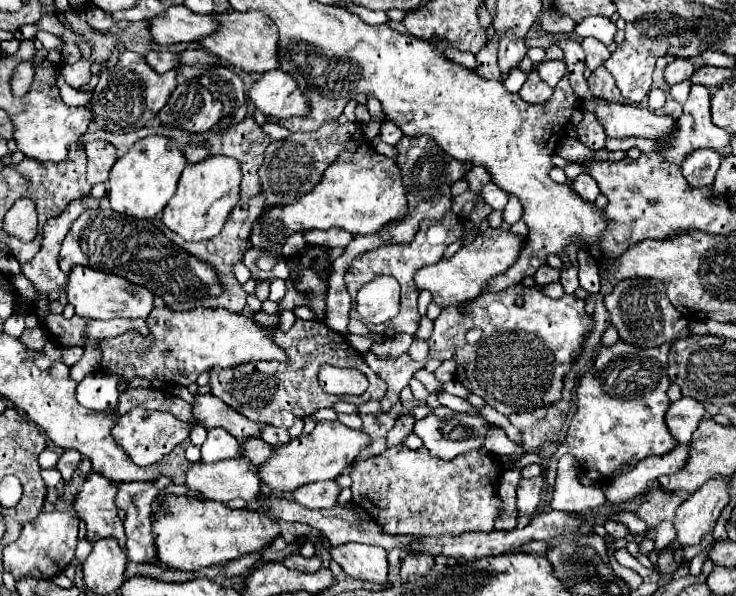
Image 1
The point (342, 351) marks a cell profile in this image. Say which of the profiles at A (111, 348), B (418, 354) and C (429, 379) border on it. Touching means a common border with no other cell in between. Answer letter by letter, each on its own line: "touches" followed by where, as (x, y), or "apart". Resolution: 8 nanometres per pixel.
A: touches (259, 360)
B: apart
C: apart

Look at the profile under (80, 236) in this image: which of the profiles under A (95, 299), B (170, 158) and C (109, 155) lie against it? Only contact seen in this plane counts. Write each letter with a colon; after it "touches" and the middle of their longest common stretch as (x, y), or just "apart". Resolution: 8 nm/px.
A: touches (112, 273)
B: touches (127, 215)
C: apart

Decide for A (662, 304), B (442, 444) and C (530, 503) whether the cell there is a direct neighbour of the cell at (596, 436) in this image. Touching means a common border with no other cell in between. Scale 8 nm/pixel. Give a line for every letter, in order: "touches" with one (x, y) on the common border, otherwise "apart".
A: touches (643, 346)
B: apart
C: apart

